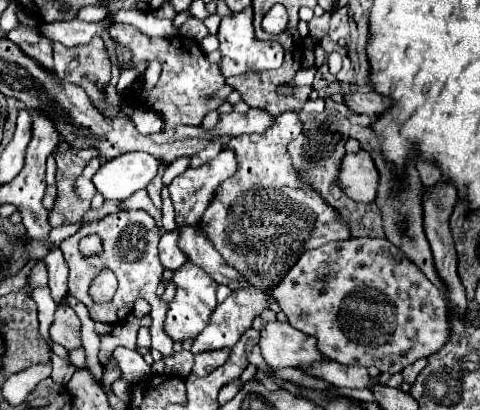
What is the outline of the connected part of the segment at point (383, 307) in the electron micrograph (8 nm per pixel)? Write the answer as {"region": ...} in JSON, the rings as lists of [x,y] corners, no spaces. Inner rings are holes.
{"region":[[[350,237],[306,251],[272,295],[278,299],[292,327],[316,337],[318,349],[332,361],[344,365],[374,365],[382,373],[400,373],[416,359],[430,357],[442,343],[446,343],[446,339],[450,339],[452,317],[438,287],[434,287],[430,279],[388,239]]]}

